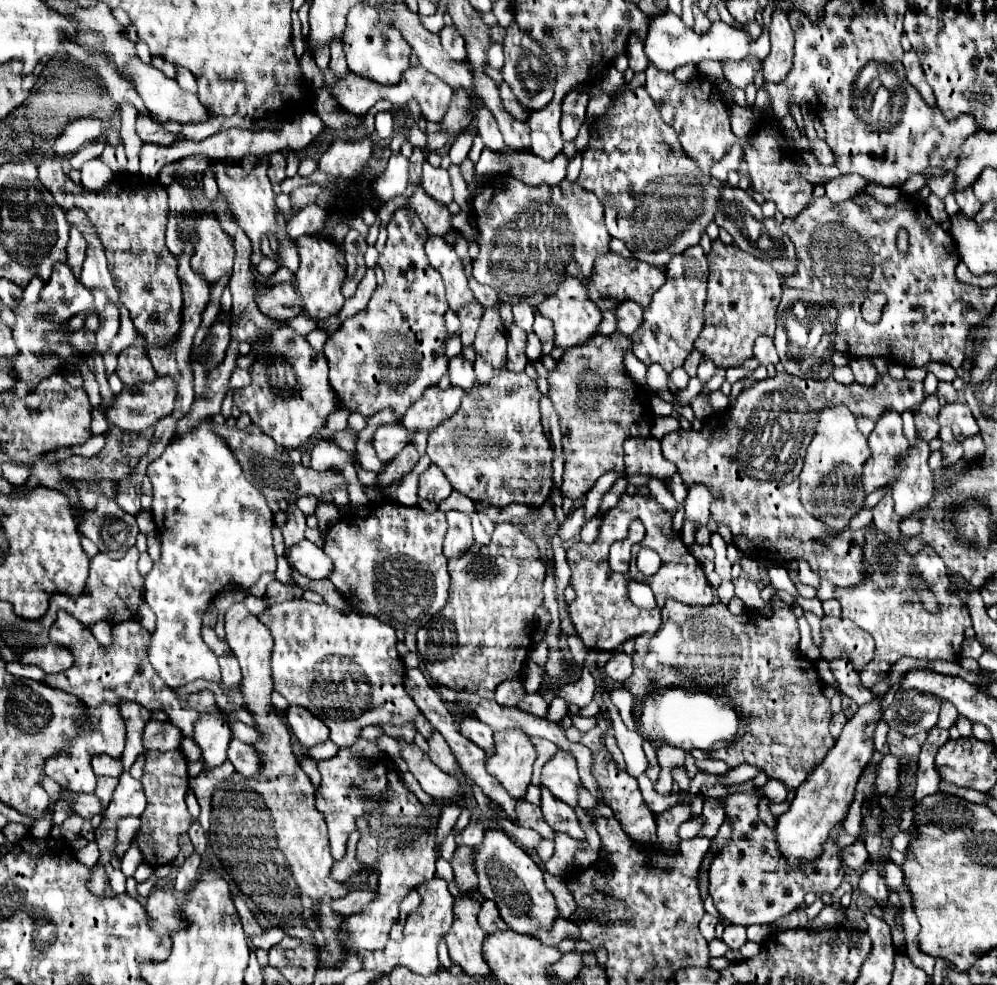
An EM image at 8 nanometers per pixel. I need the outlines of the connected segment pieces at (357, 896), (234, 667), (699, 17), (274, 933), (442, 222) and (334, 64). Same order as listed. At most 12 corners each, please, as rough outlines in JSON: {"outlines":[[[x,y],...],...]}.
{"outlines":[[[355,890],[335,902],[341,914],[357,914],[377,892]],[[233,656],[218,658],[227,688],[238,686],[241,668]],[[697,4],[693,6],[695,30],[705,34],[711,26],[707,14]],[[267,928],[251,936],[255,948],[269,950],[285,936],[279,928]],[[415,186],[407,198],[429,236],[451,228],[451,210]],[[340,40],[331,44],[331,68],[335,74],[349,72]]]}

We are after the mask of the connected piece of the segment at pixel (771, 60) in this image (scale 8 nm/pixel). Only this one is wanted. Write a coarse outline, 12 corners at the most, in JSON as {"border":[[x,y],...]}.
{"border":[[773,12],[771,52],[763,60],[767,82],[791,70],[793,30],[787,14]]}

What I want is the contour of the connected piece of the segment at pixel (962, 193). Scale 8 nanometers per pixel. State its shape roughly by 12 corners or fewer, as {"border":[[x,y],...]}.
{"border":[[971,186],[955,190],[961,214],[969,218],[979,210],[981,202]]}

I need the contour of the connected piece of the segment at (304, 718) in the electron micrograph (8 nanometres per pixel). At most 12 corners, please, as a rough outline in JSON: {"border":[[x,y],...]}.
{"border":[[289,706],[289,728],[305,748],[329,740],[327,726],[307,708]]}

